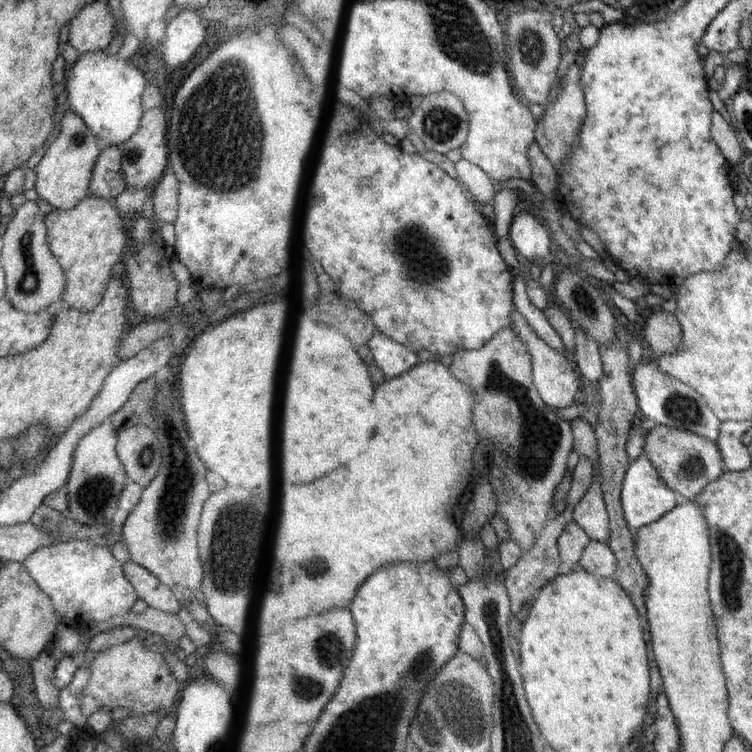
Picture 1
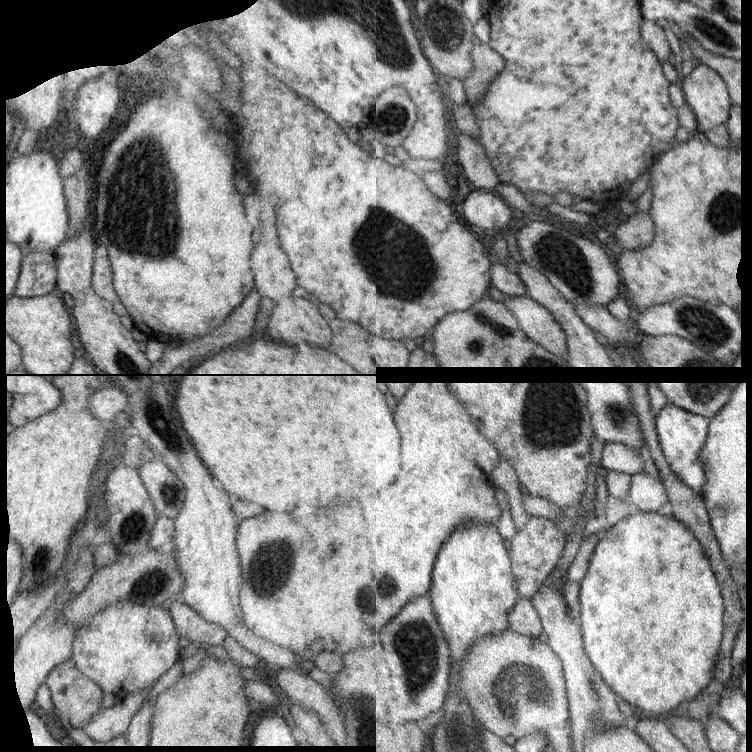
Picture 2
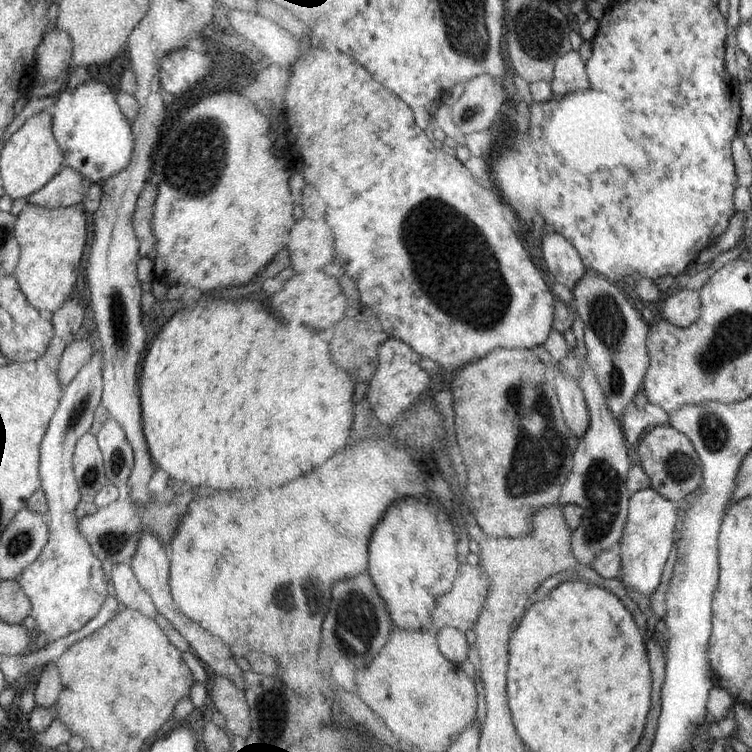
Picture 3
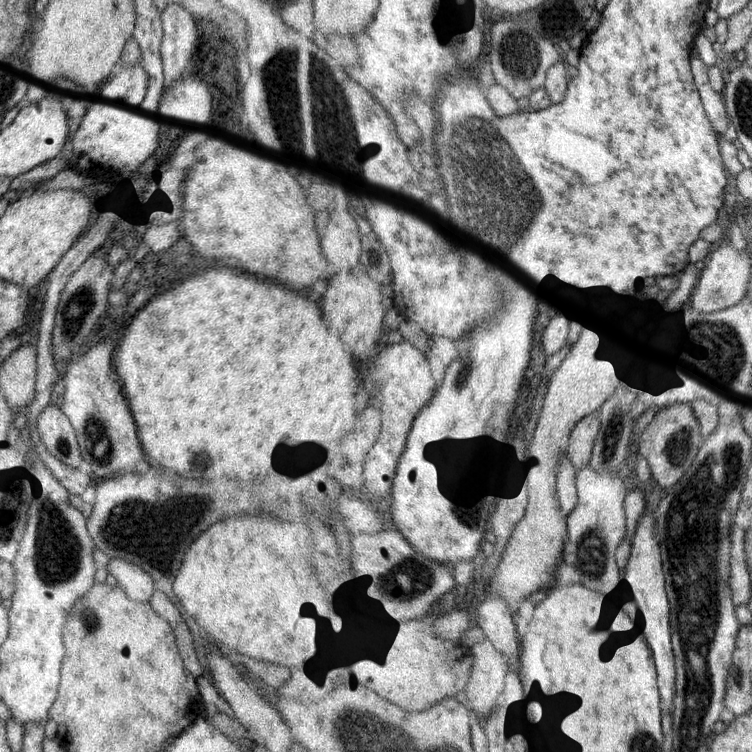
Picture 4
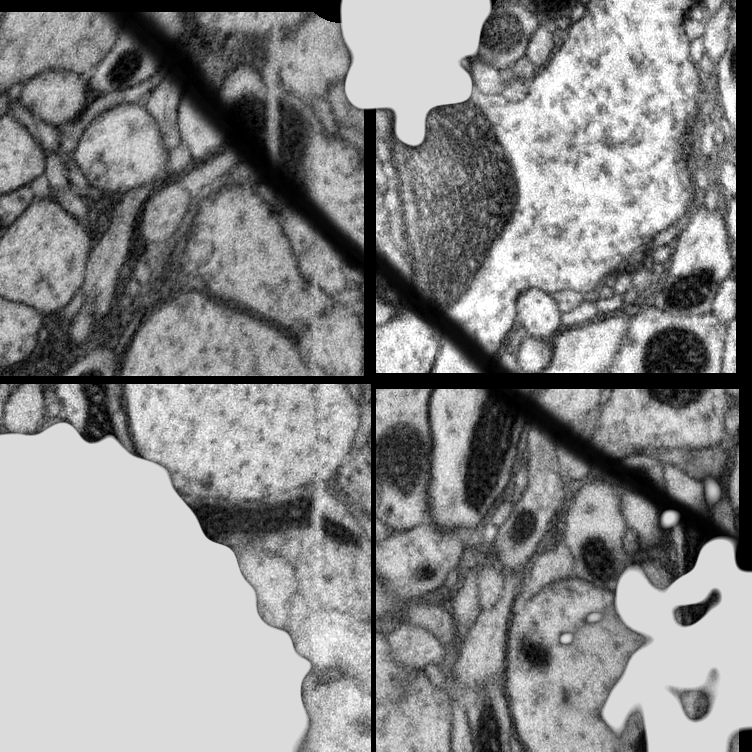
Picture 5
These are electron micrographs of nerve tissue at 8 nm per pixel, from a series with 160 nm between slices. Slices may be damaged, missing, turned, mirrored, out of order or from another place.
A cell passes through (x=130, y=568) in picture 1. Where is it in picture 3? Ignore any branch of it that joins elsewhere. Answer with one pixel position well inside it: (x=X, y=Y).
(x=126, y=588)

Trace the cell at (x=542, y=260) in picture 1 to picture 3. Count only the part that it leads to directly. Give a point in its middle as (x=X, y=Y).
(x=563, y=261)

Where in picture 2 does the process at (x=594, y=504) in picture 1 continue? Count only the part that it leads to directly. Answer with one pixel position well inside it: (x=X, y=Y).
(x=618, y=456)

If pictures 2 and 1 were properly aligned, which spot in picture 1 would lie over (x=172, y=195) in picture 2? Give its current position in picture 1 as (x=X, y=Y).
(x=246, y=142)

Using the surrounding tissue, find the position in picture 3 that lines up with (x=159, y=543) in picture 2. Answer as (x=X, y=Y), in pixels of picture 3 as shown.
(x=110, y=506)

